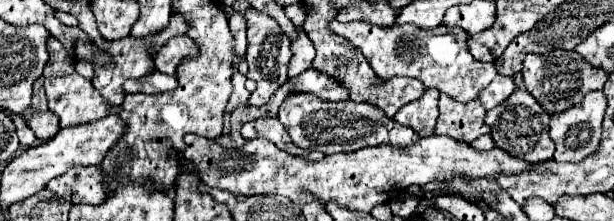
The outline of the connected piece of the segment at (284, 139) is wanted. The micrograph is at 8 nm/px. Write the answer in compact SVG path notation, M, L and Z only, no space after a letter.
M262 117L262 119L254 119L254 121L248 121L242 125L242 137L246 139L256 139L256 137L264 137L268 141L272 141L274 145L278 145L280 149L292 153L292 155L300 155L300 157L306 157L306 159L312 159L312 161L318 161L322 159L324 155L322 153L310 153L306 149L300 149L292 143L290 135L286 133L286 129L282 127L282 123L278 123L278 119L272 119L272 117Z

